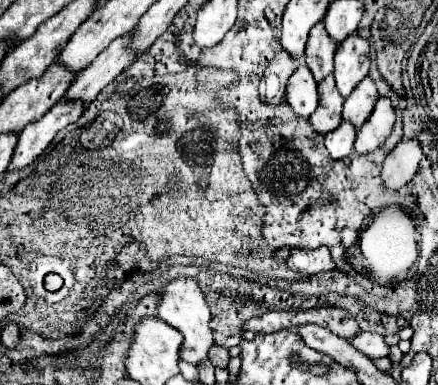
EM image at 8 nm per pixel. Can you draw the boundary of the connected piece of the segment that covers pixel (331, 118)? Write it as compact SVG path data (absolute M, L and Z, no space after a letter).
M329 75L327 79L323 79L319 83L319 107L309 117L315 131L325 135L339 127L339 123L343 121L343 117L341 117L343 101L345 99L339 95L333 75Z

